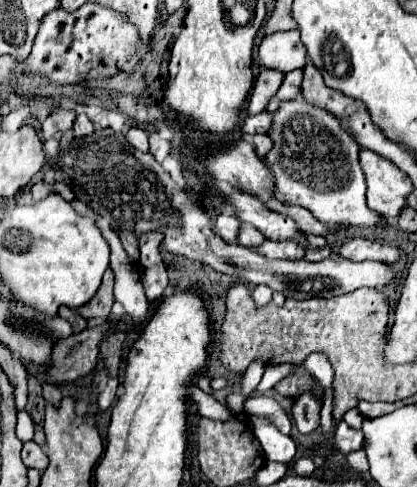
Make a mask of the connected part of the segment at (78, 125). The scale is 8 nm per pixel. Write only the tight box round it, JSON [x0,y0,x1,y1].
[73,114,93,138]

